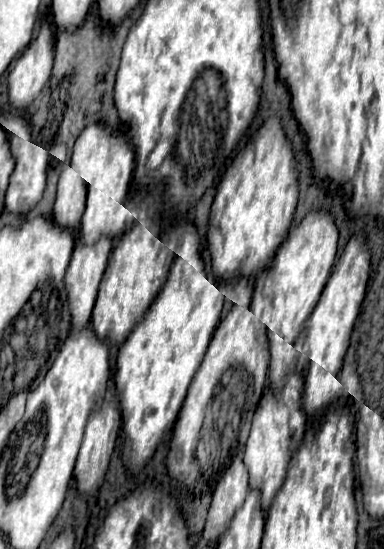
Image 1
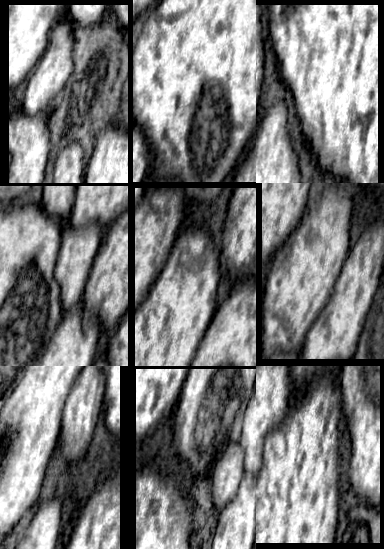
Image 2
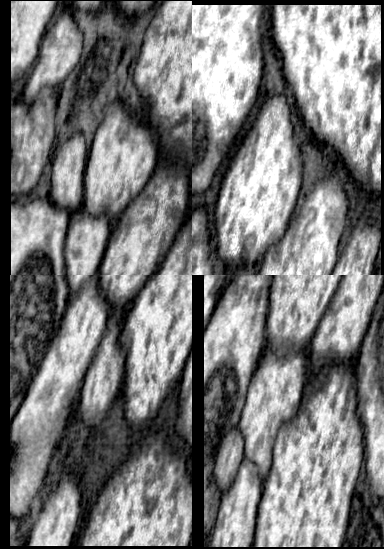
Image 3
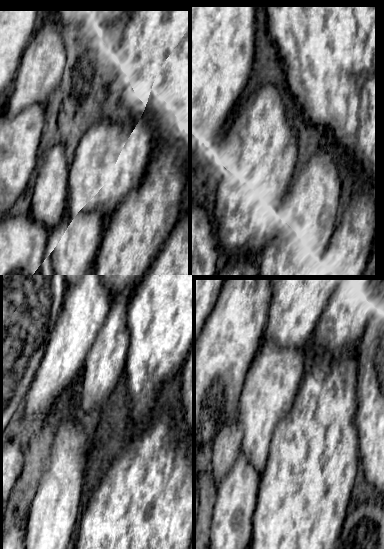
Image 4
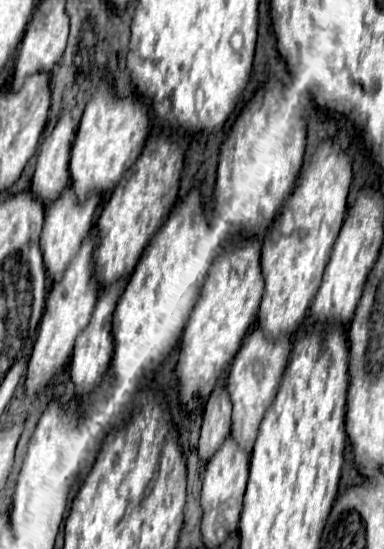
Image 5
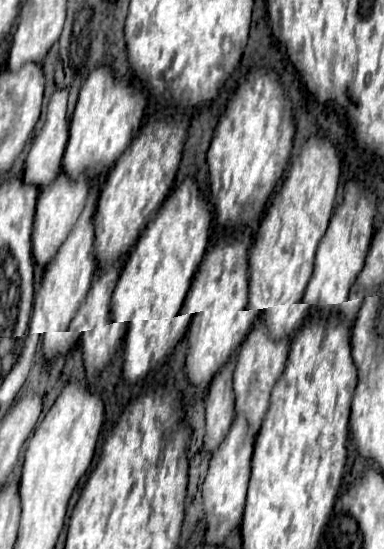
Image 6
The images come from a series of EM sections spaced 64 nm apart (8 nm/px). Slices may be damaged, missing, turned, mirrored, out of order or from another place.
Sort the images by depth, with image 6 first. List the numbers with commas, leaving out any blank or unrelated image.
6, 5, 4, 3, 2, 1

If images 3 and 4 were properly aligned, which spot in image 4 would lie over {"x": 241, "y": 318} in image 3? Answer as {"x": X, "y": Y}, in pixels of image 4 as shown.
{"x": 240, "y": 322}

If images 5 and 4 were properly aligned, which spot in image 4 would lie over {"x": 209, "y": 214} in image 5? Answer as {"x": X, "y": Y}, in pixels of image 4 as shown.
{"x": 210, "y": 212}

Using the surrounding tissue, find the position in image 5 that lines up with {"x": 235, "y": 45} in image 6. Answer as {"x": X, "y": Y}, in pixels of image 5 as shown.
{"x": 240, "y": 50}

